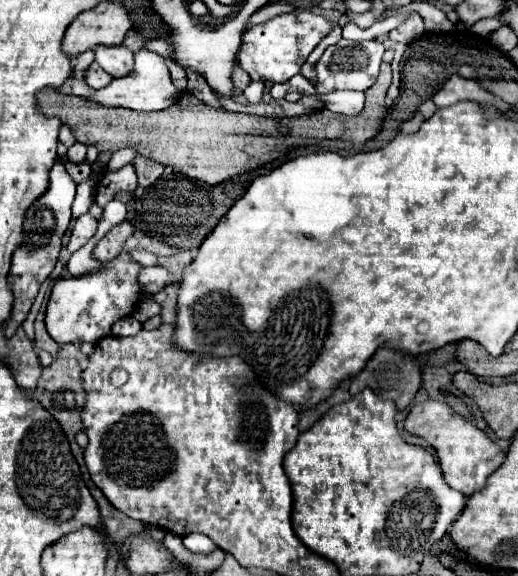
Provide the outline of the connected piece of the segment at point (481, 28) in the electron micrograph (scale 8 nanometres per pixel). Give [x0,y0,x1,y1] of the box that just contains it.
[469,16,499,36]

